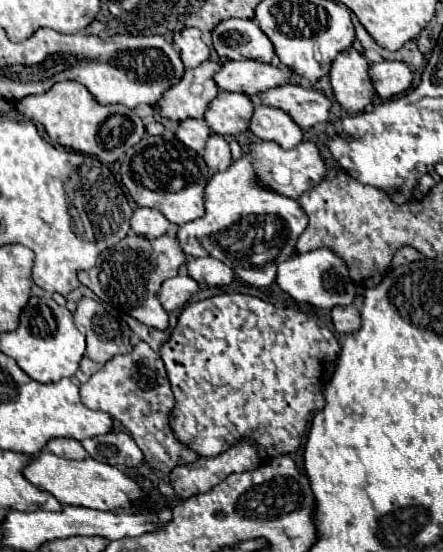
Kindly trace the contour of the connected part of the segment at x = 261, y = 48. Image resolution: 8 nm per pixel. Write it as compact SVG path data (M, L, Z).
M228 18L212 30L214 50L220 58L232 60L260 60L270 64L274 60L274 46L268 36L252 22Z

